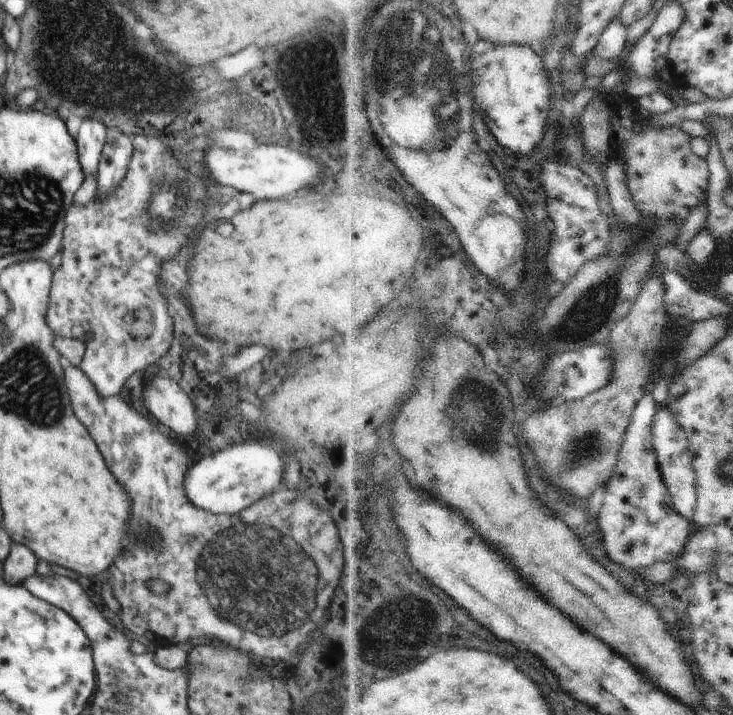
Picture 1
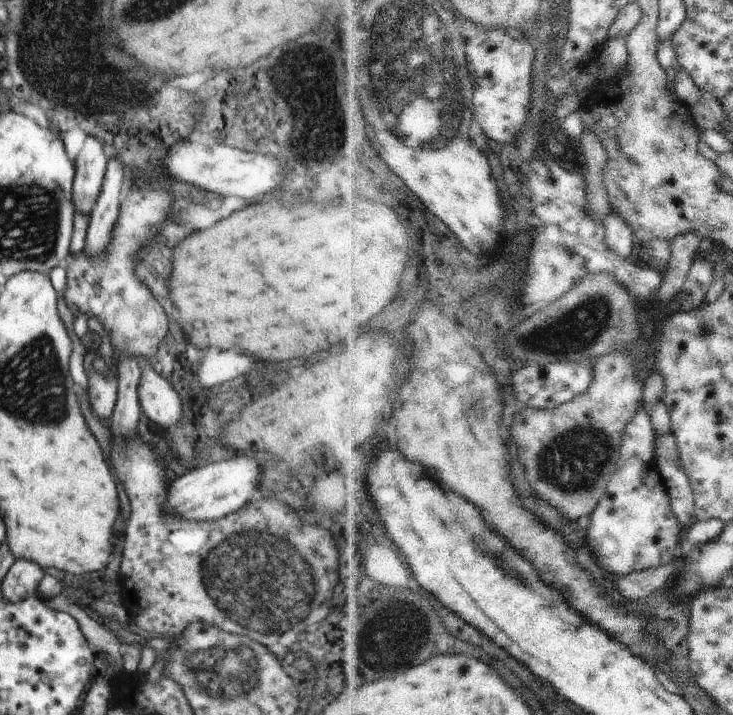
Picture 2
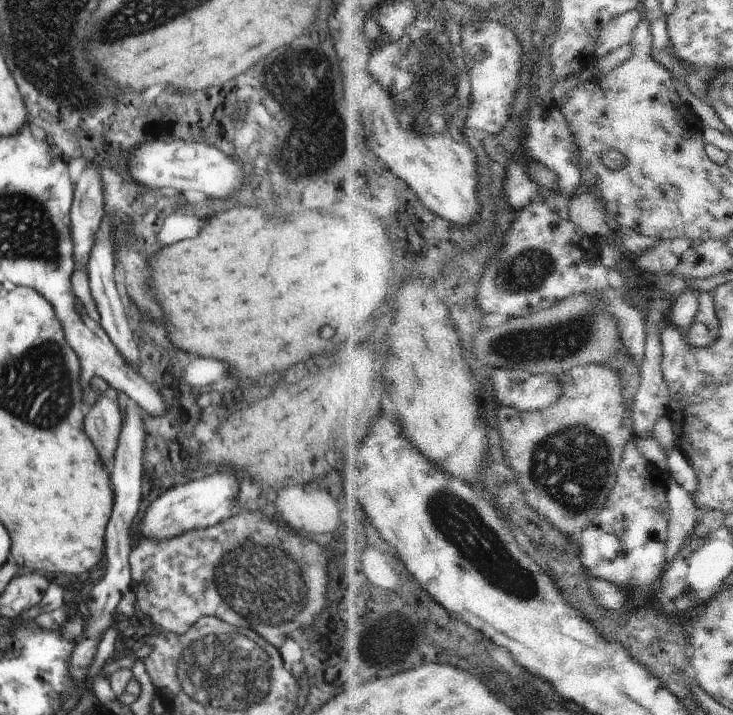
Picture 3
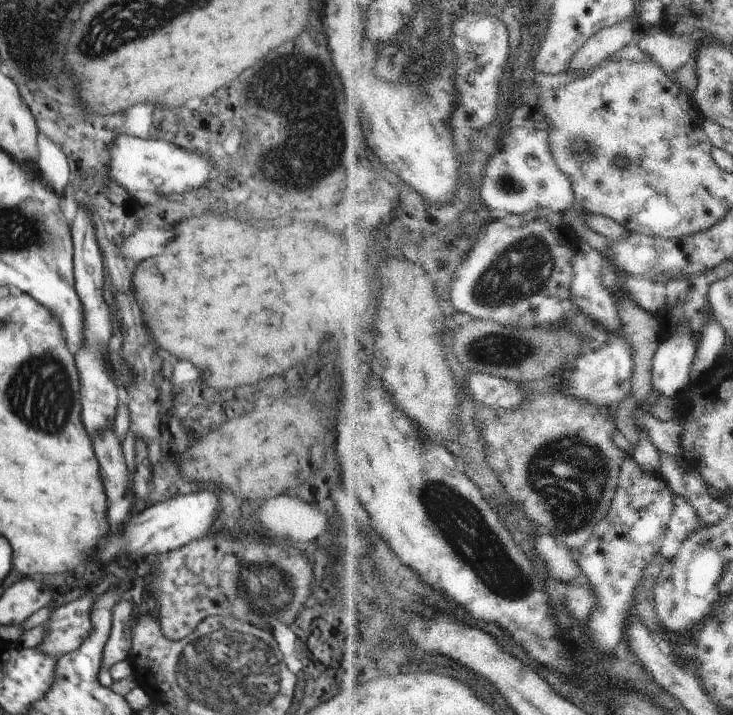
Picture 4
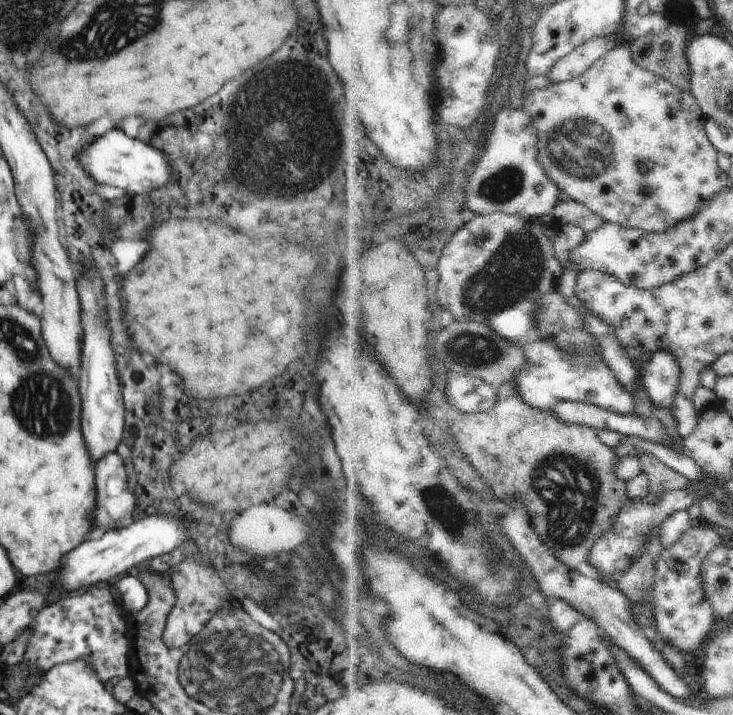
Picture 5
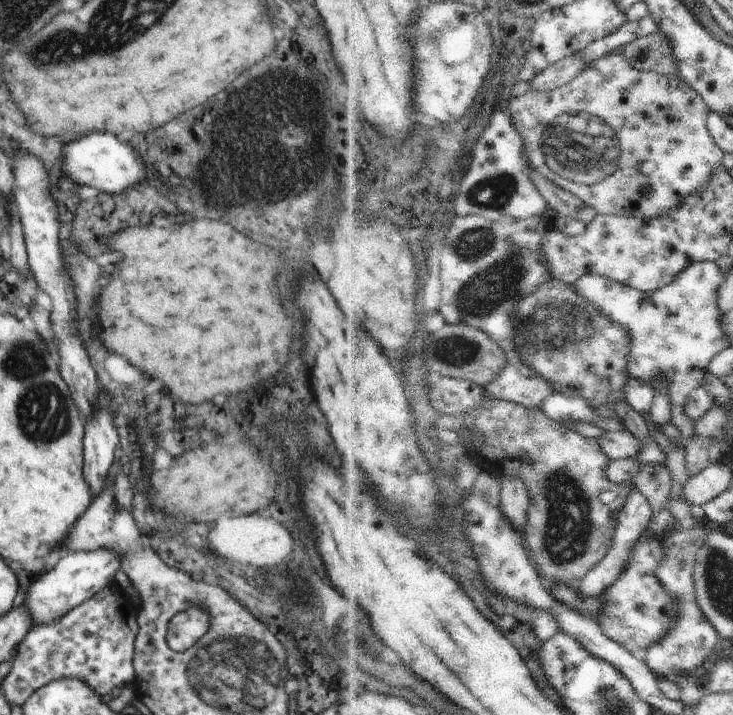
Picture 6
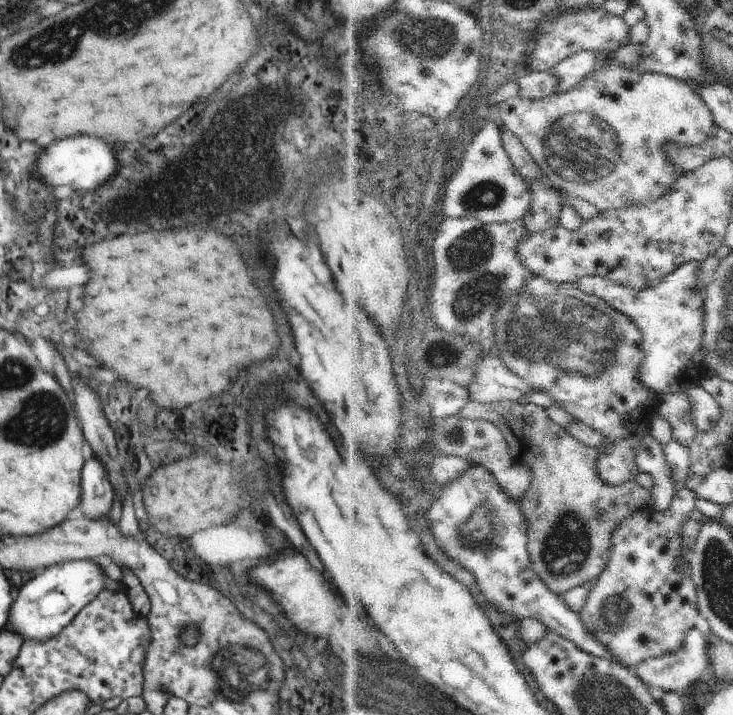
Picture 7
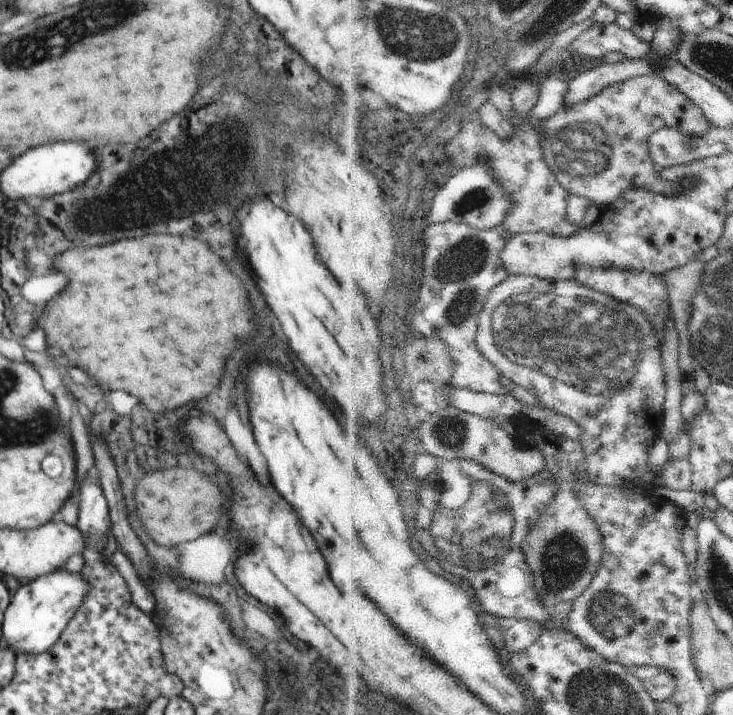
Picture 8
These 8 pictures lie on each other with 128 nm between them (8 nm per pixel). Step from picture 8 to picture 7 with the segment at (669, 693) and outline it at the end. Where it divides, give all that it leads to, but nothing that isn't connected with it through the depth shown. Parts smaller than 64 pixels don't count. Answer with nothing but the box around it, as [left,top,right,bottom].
[635,628,711,697]

